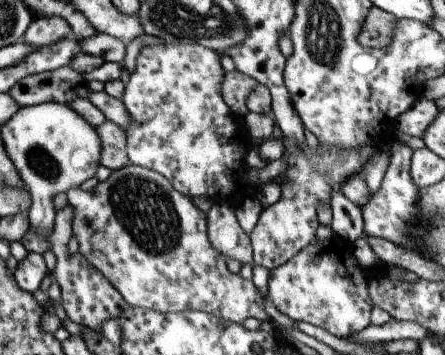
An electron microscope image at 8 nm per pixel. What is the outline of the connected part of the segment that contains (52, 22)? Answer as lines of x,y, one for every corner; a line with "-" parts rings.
36,16
26,30
22,42
32,49
40,50
68,36
73,36
73,31
66,20
58,16
51,18

